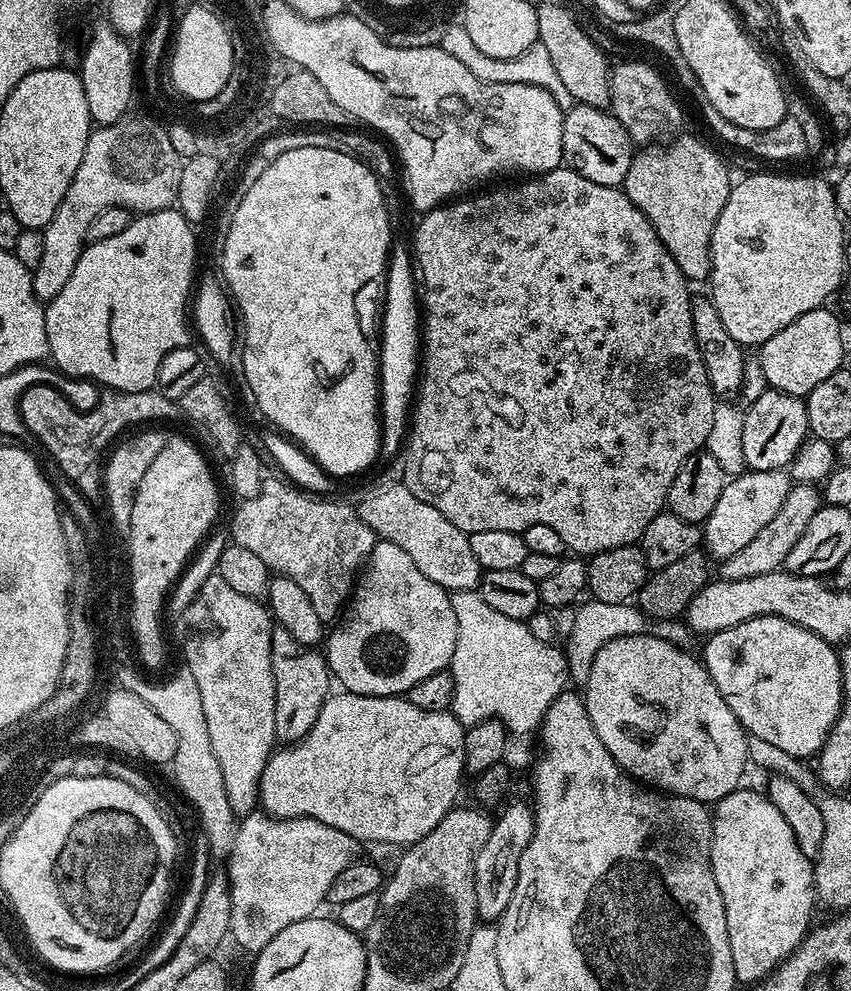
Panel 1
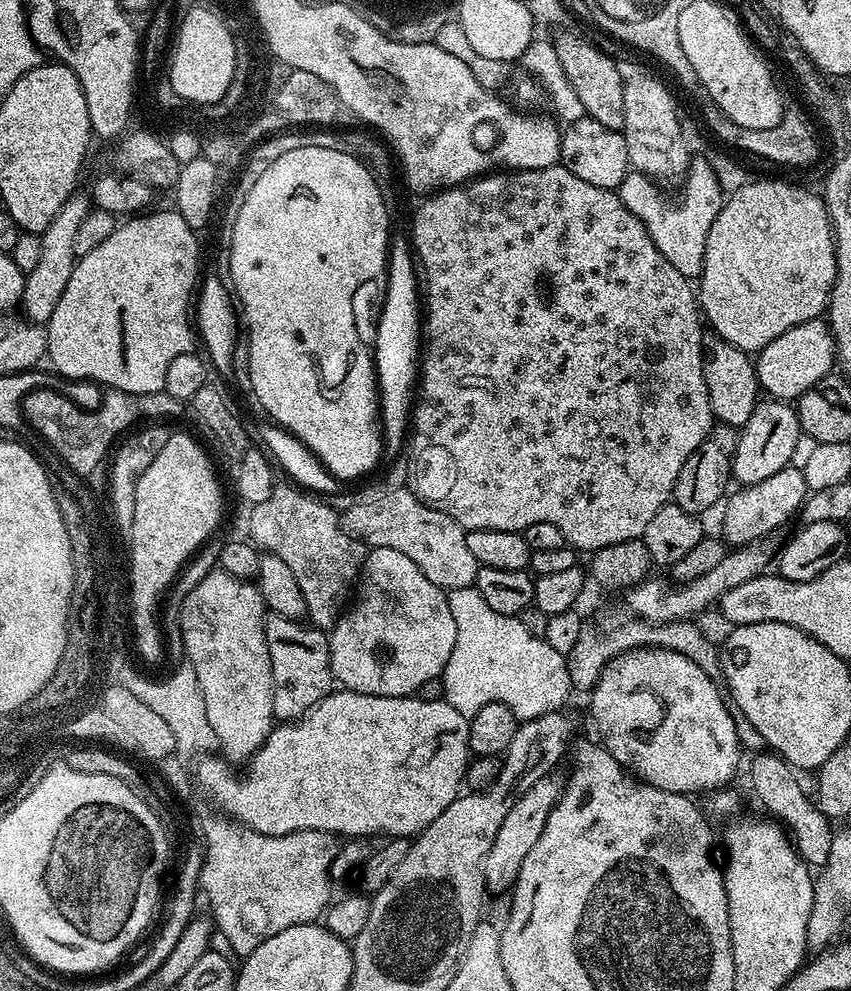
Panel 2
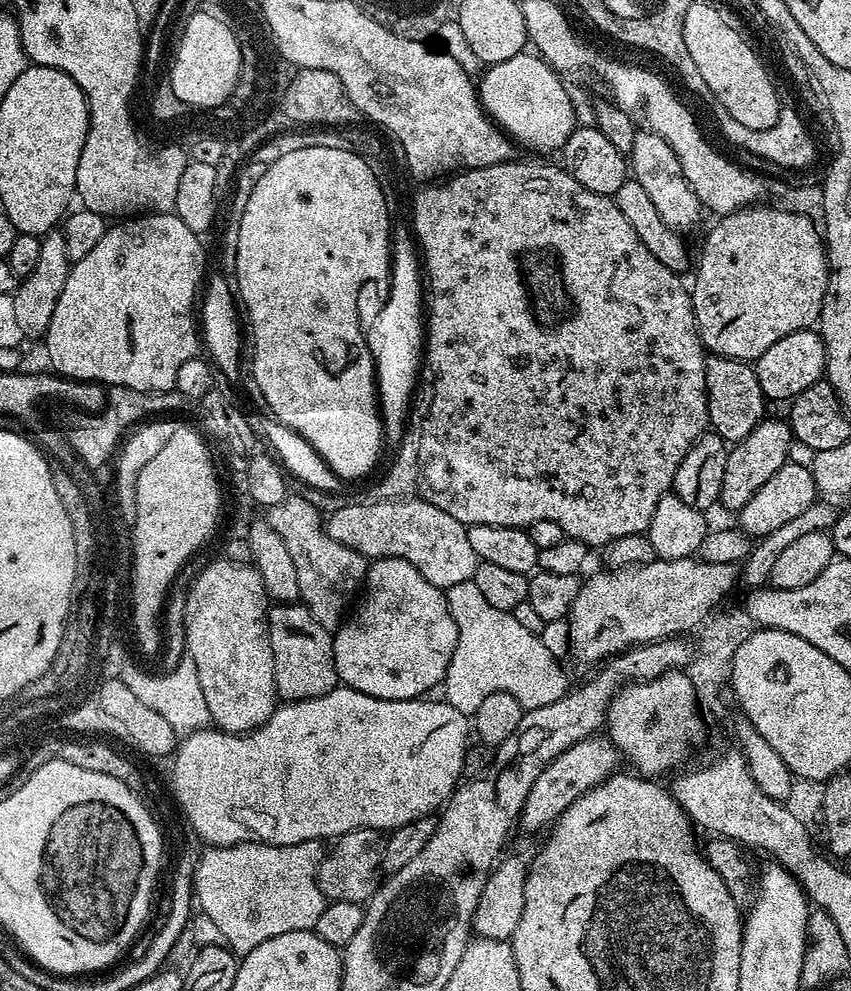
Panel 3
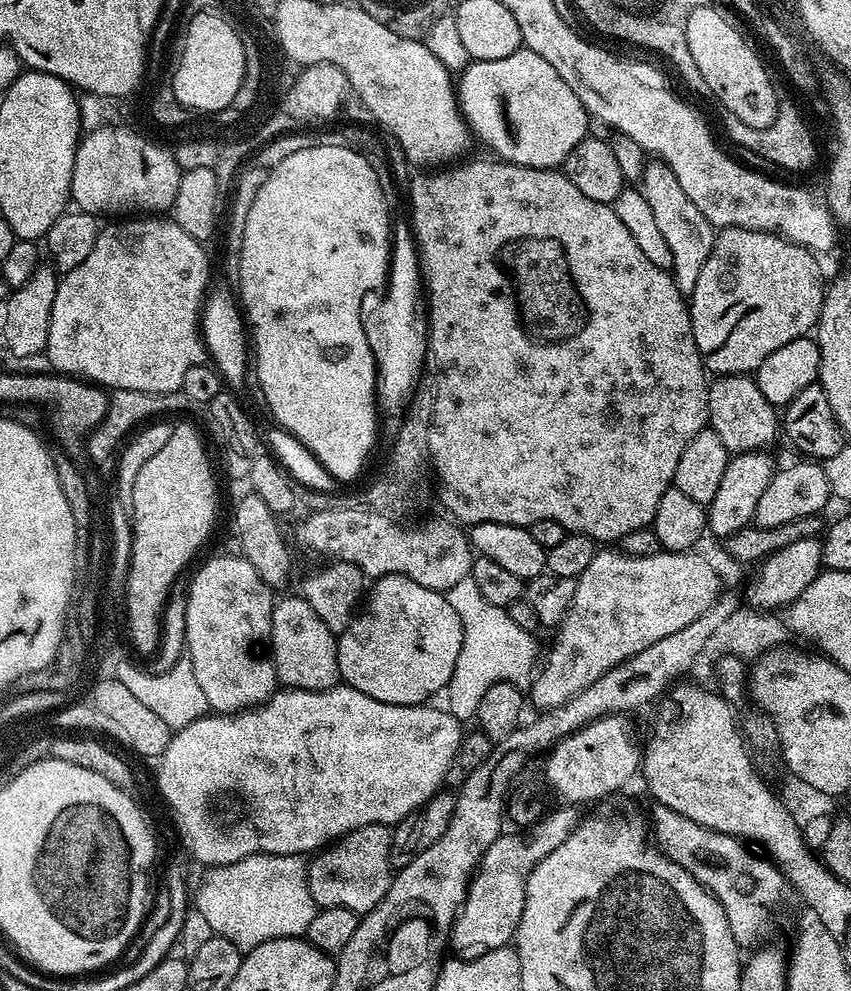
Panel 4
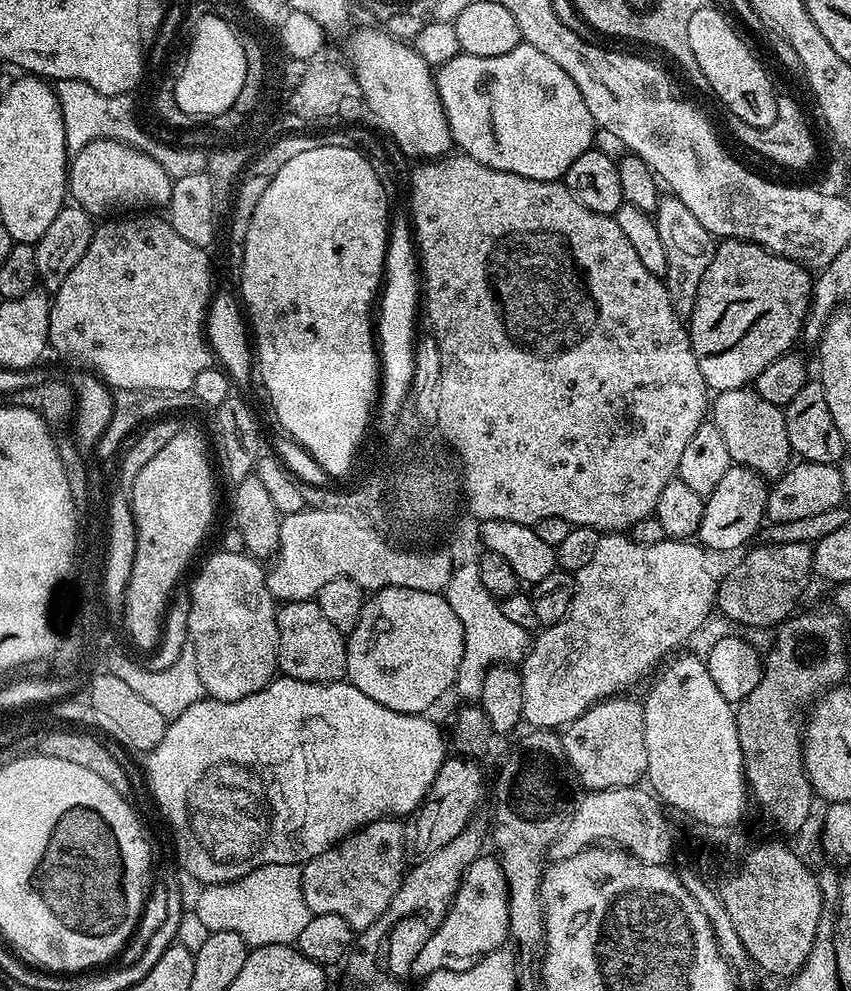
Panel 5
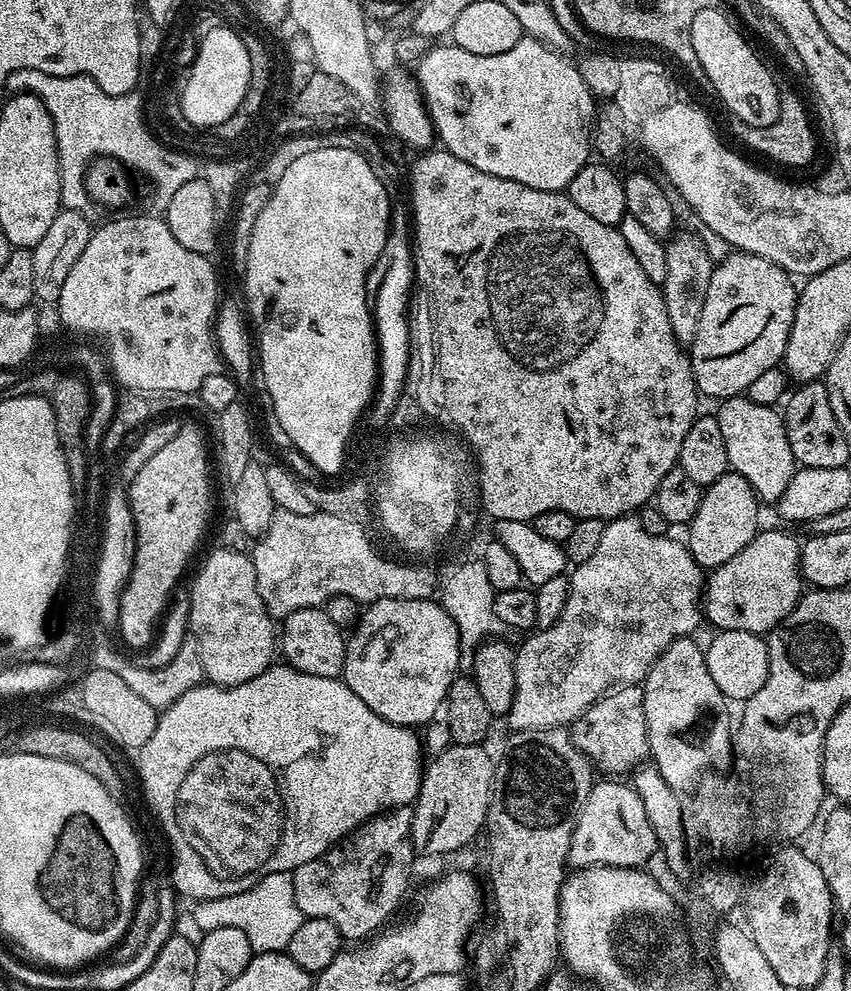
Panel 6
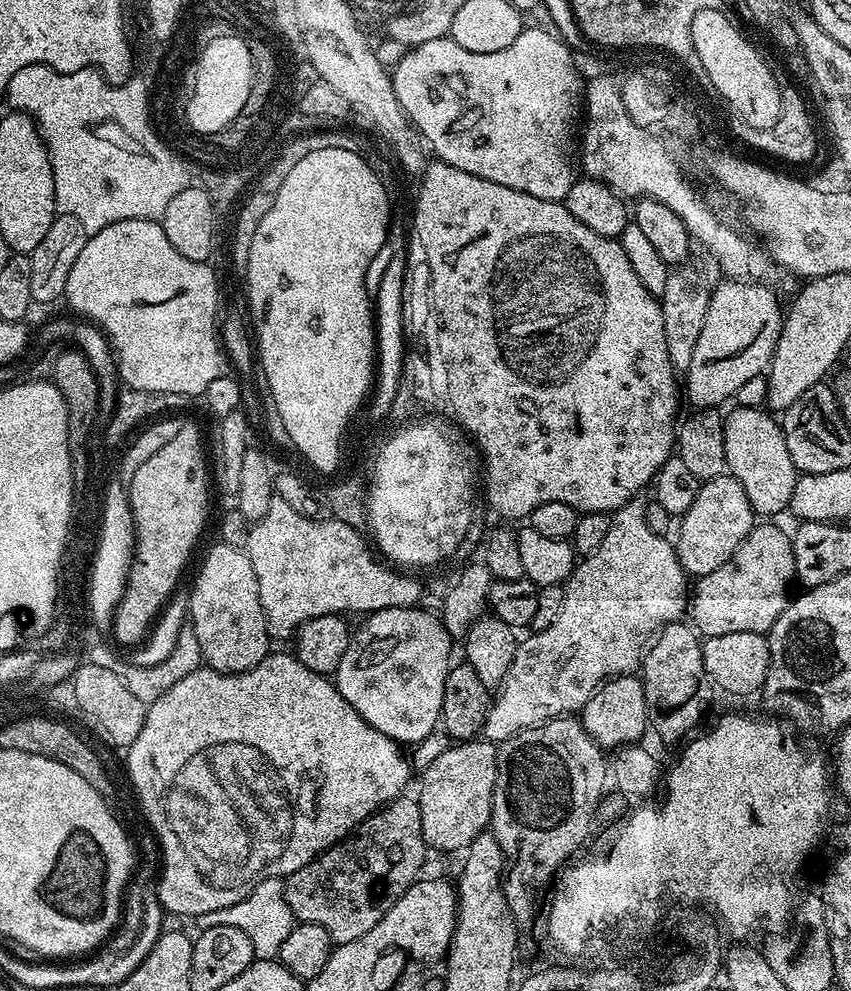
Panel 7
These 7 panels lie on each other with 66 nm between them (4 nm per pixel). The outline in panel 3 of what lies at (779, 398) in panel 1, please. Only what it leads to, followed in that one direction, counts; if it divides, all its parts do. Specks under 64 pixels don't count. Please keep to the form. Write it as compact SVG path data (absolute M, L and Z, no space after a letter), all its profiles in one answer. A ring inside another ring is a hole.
M765 418L761 420L758 426L754 426L754 430L750 430L750 434L746 434L746 438L735 441L729 447L719 503L725 504L732 514L739 513L740 508L746 506L750 498L754 498L756 491L766 486L766 482L774 478L774 474L782 465L789 463L788 451L791 448L794 448L792 429L783 419Z

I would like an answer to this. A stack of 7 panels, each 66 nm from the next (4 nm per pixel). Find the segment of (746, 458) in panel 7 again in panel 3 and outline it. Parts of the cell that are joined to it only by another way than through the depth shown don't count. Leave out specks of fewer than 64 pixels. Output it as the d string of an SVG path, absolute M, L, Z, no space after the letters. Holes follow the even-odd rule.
M709 355L704 362L706 390L708 391L708 422L711 431L717 432L725 442L746 438L754 426L765 419L766 397L758 386L758 374L751 363L731 360L725 356Z

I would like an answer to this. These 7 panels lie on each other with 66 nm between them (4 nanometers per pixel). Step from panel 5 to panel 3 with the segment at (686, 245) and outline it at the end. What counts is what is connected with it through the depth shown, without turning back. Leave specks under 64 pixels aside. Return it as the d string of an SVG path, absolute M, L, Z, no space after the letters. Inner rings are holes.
M647 130L637 131L630 153L630 176L638 182L638 186L642 186L642 190L646 190L654 210L658 210L666 226L684 234L687 233L687 228L692 228L699 222L701 202L694 194L690 182L682 174L678 154L674 154L672 147L661 136Z

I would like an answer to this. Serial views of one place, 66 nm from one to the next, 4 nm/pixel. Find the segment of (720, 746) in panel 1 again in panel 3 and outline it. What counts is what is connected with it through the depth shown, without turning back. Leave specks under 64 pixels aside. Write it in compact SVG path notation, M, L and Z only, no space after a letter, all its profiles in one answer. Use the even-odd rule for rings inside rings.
M682 670L663 672L652 680L624 685L608 704L606 734L617 753L632 764L639 775L660 775L682 763L706 736L706 726L696 690Z

